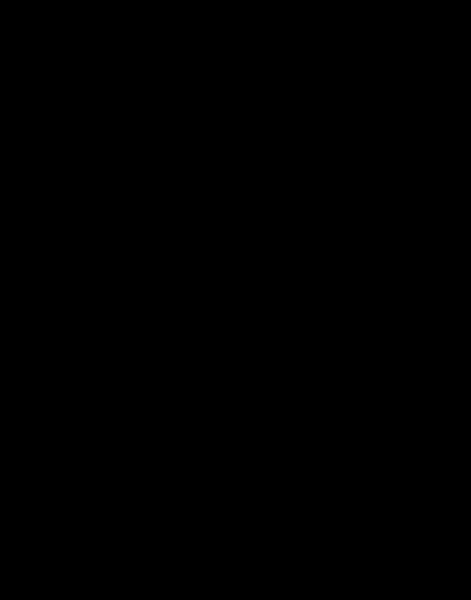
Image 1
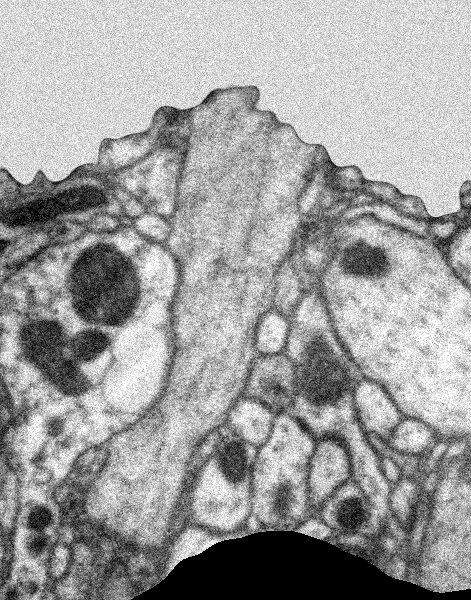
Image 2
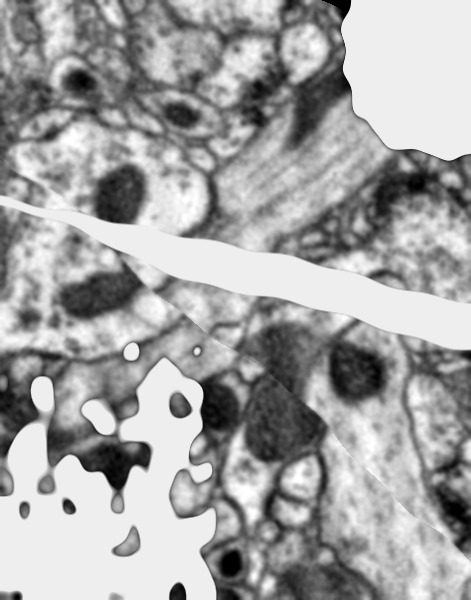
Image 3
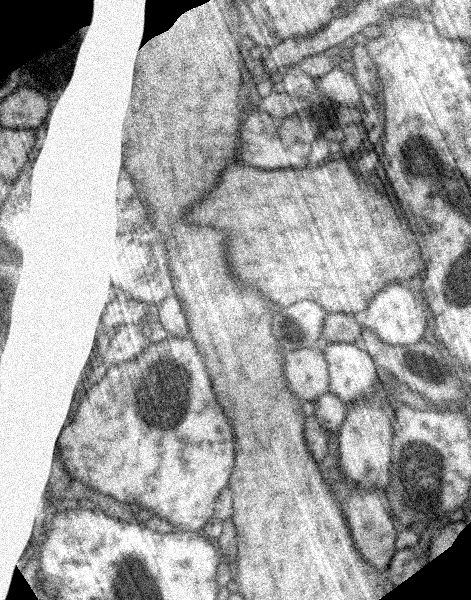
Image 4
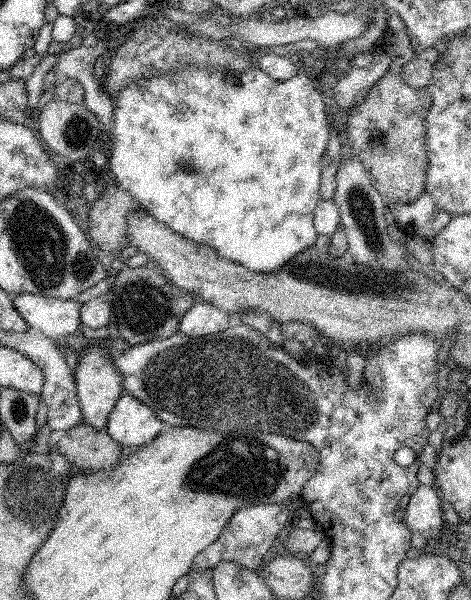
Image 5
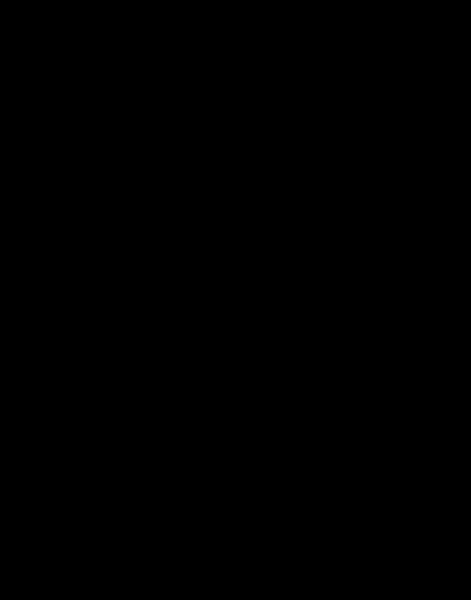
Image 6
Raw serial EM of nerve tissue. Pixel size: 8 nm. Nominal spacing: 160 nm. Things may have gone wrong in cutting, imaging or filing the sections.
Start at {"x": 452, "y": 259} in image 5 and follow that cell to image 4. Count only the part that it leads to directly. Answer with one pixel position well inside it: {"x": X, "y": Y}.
{"x": 24, "y": 108}

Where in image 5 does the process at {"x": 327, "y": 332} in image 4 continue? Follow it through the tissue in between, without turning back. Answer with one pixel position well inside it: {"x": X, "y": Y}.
{"x": 146, "y": 309}

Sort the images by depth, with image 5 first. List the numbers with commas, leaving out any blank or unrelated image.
5, 3, 2, 4

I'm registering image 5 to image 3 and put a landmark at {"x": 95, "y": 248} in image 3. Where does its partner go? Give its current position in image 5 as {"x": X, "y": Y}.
{"x": 219, "y": 131}

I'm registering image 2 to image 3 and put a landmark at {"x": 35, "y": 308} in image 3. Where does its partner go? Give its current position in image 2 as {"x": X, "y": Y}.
{"x": 53, "y": 412}

